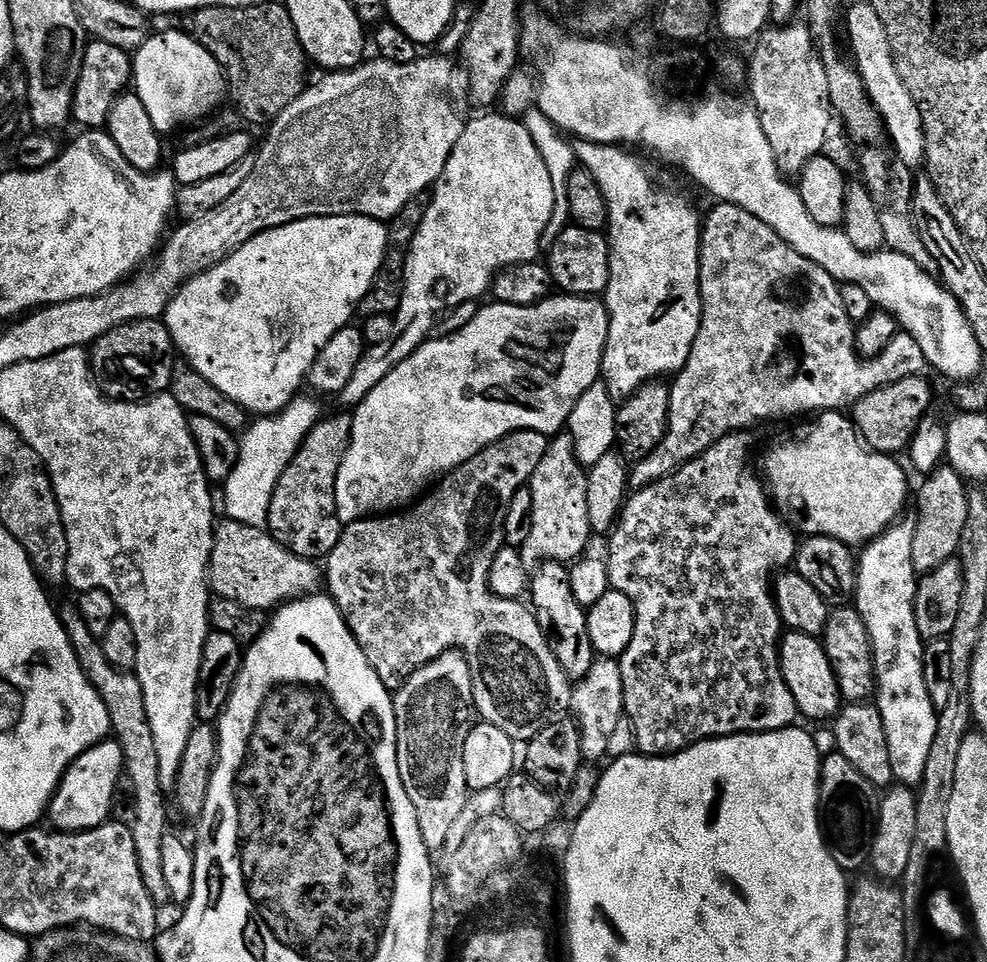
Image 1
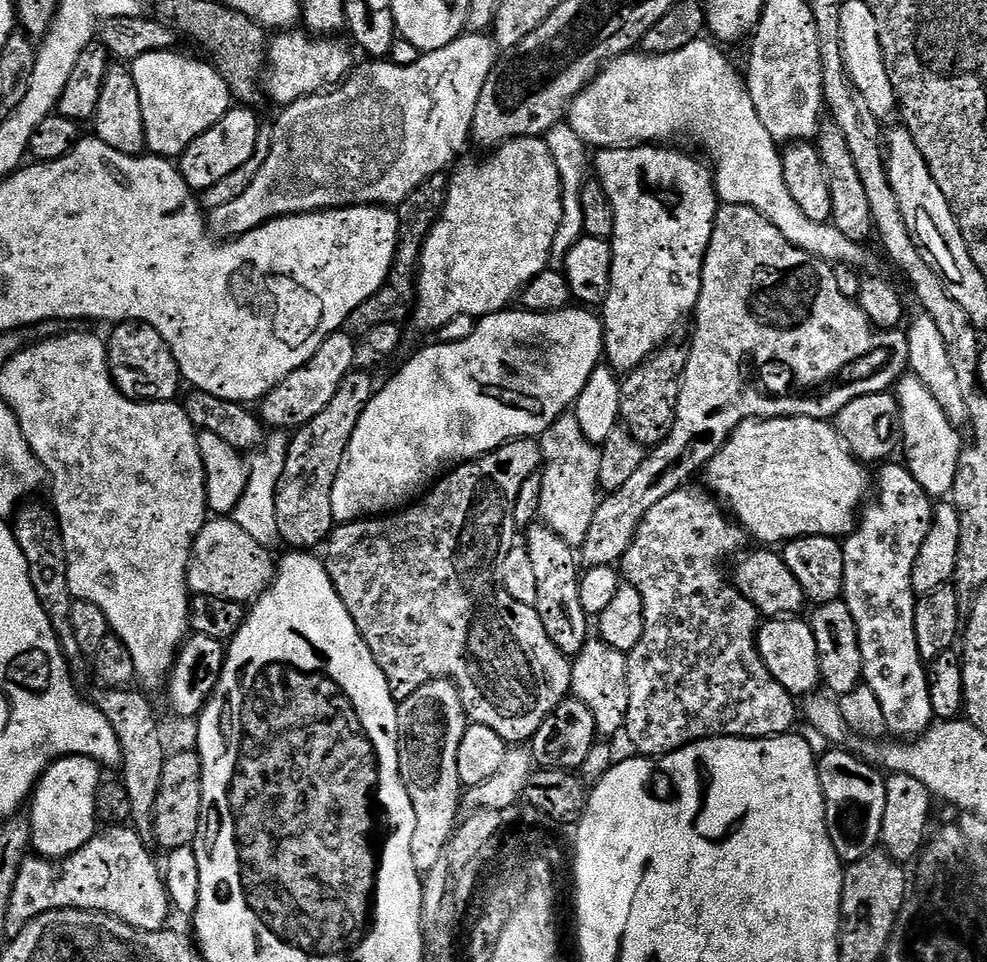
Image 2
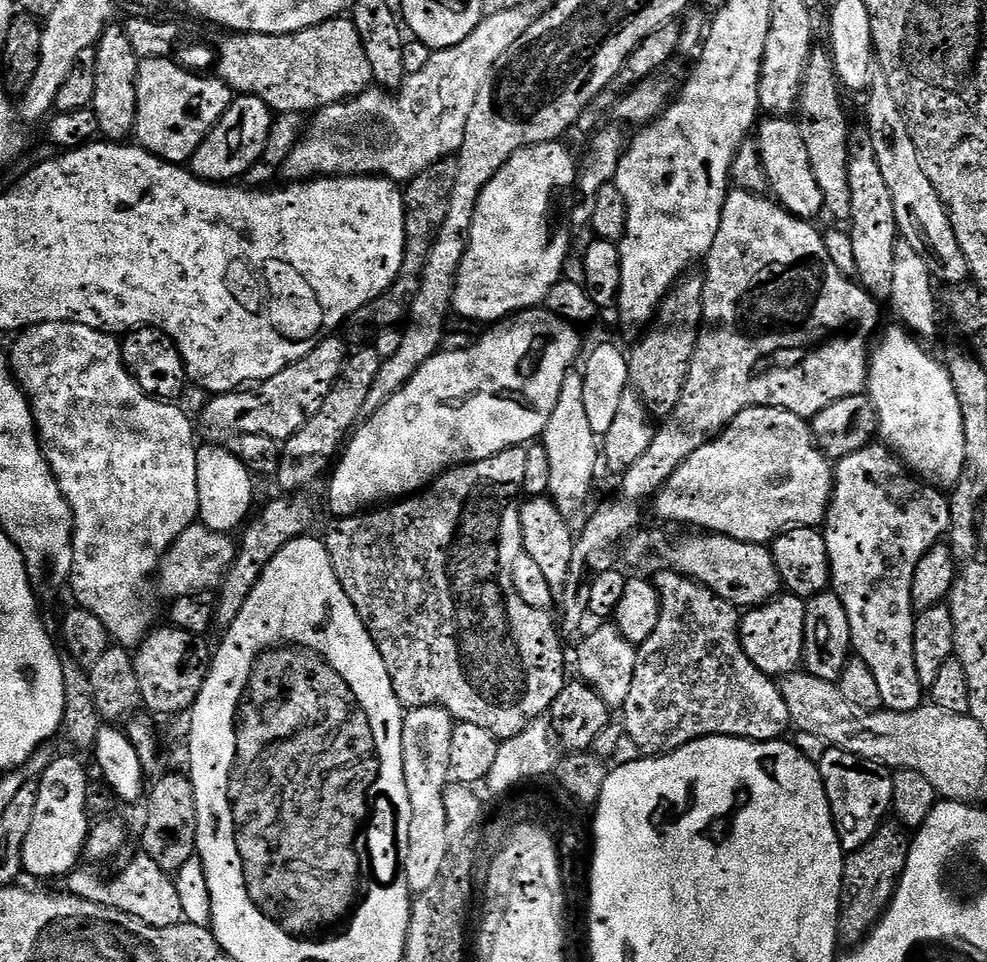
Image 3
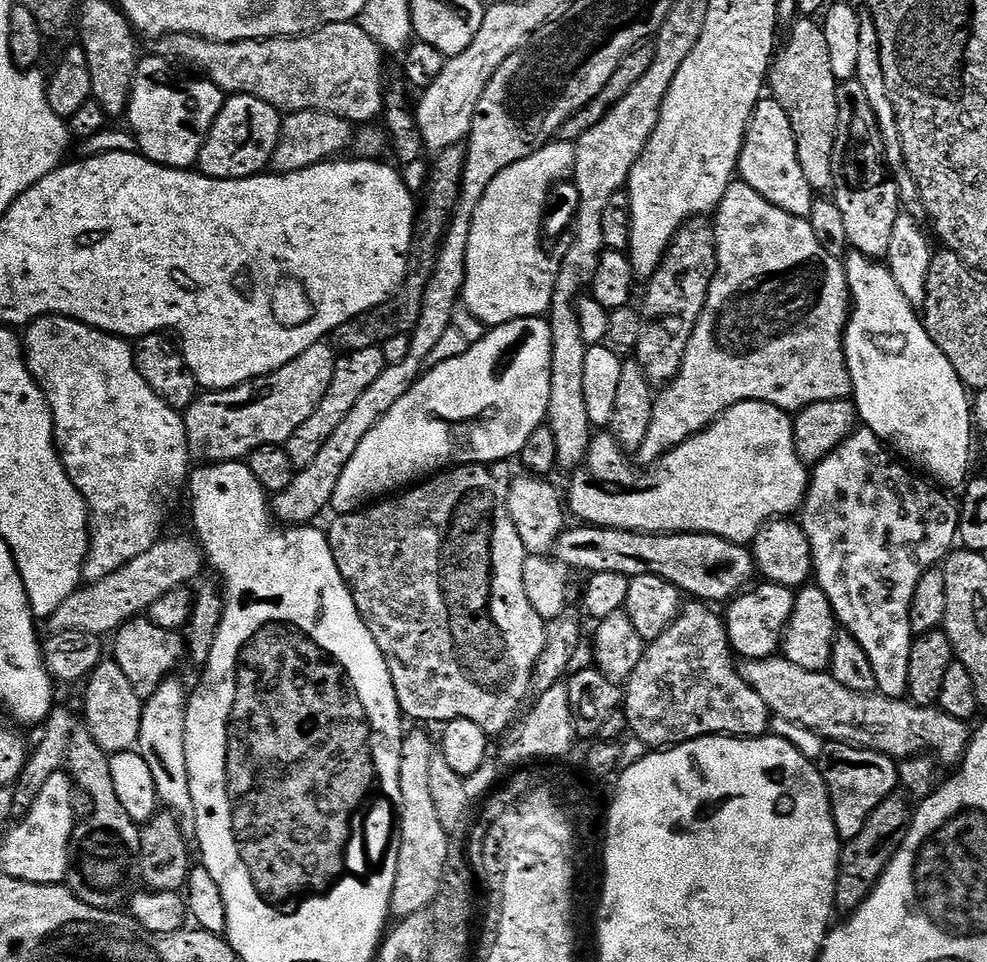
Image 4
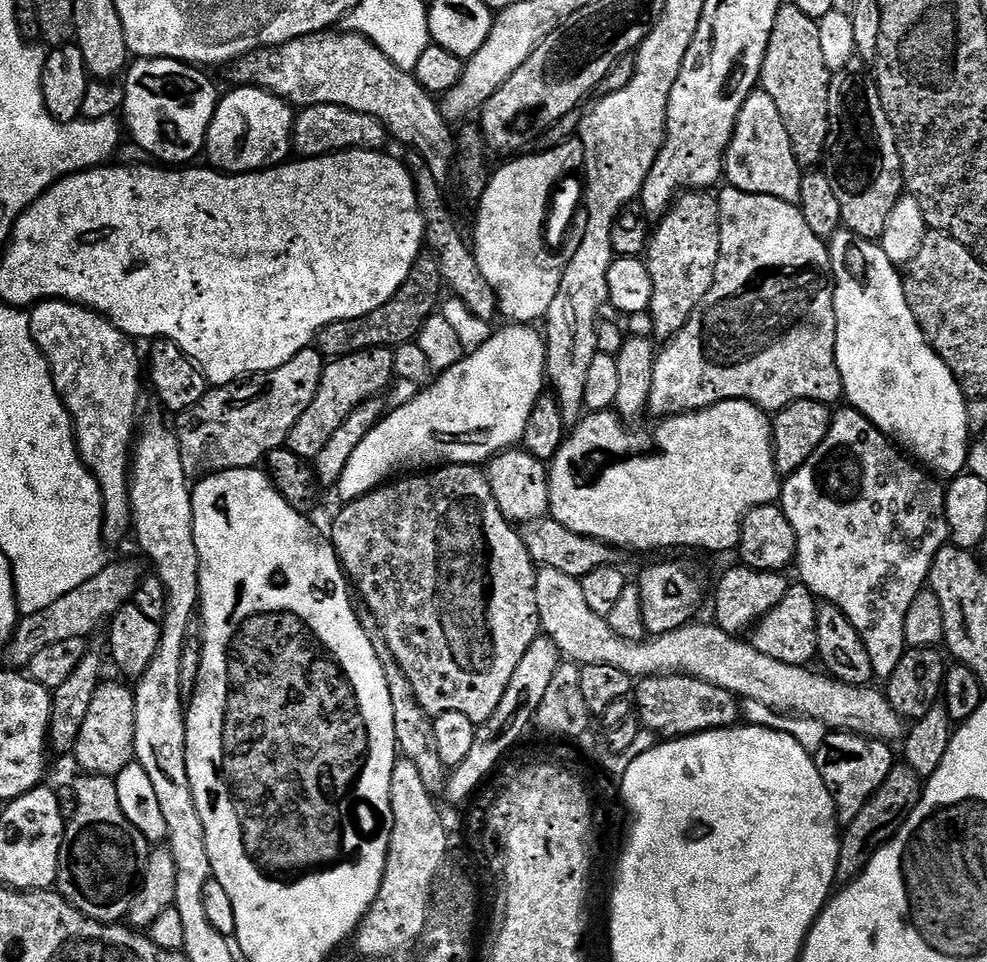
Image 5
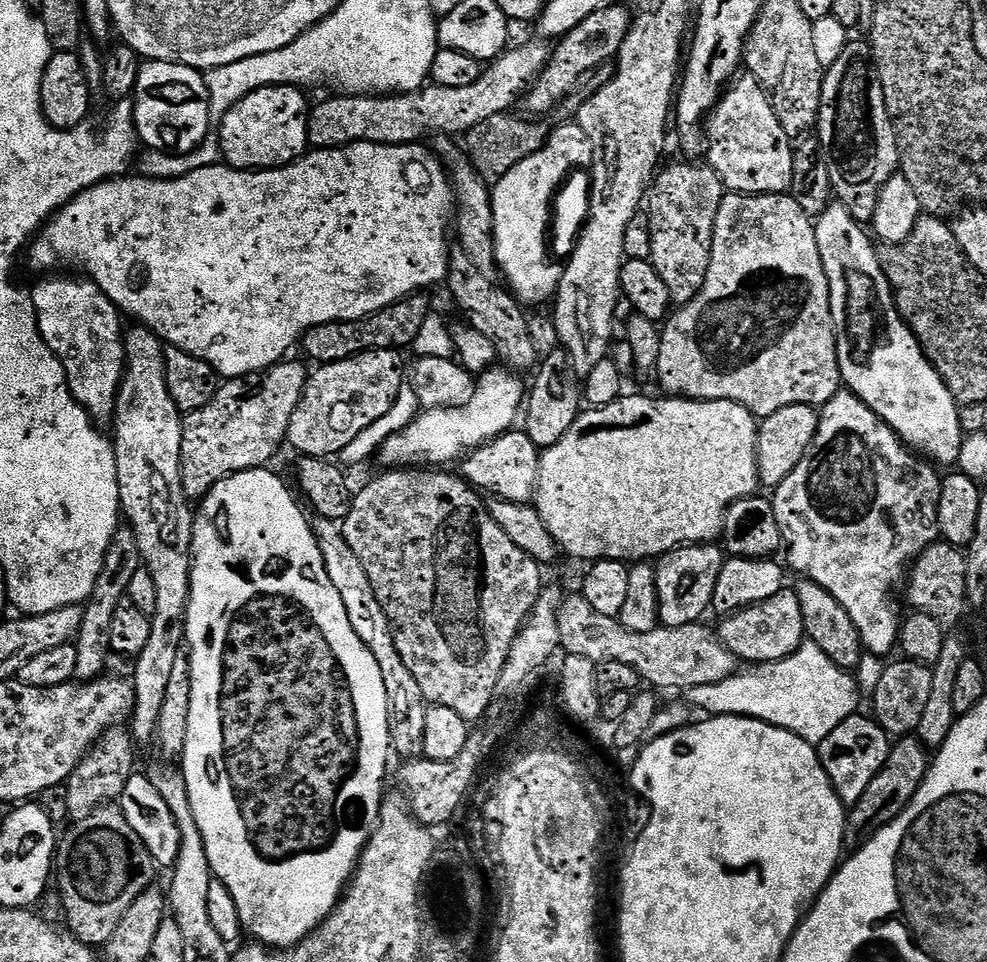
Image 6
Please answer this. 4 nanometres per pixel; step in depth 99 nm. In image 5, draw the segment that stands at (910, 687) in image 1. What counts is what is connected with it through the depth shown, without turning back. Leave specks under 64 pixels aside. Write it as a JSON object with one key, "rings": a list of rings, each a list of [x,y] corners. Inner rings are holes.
{"rings":[[[844,406],[841,412],[837,411],[832,418],[832,425],[822,438],[822,446],[810,454],[810,458],[802,467],[793,472],[791,476],[783,481],[779,505],[784,509],[786,518],[790,518],[790,526],[794,526],[796,535],[796,559],[794,561],[795,571],[800,571],[799,583],[805,584],[812,591],[813,596],[819,598],[823,603],[838,606],[846,618],[850,618],[854,630],[862,634],[862,642],[866,642],[866,654],[870,654],[870,666],[874,666],[874,677],[886,678],[894,674],[898,662],[902,662],[906,651],[904,642],[904,631],[906,630],[906,614],[910,610],[910,602],[928,584],[928,574],[932,571],[934,558],[949,543],[948,523],[946,522],[946,506],[944,505],[945,489],[940,488],[941,481],[933,478],[923,467],[917,466],[889,437],[879,432],[866,417],[856,408]]]}

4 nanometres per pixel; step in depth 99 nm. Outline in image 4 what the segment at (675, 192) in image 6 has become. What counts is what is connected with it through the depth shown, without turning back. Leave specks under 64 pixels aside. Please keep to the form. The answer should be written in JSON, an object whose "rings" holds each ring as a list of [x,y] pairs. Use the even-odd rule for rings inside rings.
{"rings":[[[707,219],[690,220],[678,230],[658,270],[646,281],[644,325],[636,340],[634,358],[653,386],[667,386],[678,374],[715,273],[716,229]]]}

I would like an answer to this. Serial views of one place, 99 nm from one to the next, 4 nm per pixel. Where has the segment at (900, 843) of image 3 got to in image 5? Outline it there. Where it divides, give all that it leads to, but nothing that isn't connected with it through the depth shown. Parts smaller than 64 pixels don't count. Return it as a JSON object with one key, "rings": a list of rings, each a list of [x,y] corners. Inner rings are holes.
{"rings":[[[893,763],[890,774],[886,774],[886,782],[882,782],[882,786],[874,790],[870,802],[862,806],[858,818],[854,818],[854,822],[850,822],[843,829],[836,867],[836,878],[841,885],[851,884],[856,877],[864,873],[864,867],[868,865],[875,852],[894,839],[906,818],[914,810],[914,806],[918,806],[921,791],[922,777],[914,774],[914,770],[910,770],[906,763]]]}

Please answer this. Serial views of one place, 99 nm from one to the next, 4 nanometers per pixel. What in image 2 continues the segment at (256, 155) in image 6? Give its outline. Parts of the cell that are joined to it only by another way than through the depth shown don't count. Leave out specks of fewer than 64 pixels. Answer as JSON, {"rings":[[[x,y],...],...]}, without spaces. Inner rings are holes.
{"rings":[[[233,106],[229,108],[225,116],[213,126],[206,130],[180,157],[178,157],[178,167],[182,178],[193,190],[203,190],[214,186],[221,178],[226,178],[226,174],[231,174],[233,170],[238,170],[238,166],[243,166],[250,159],[250,154],[254,154],[254,146],[258,146],[258,130],[261,117],[256,117],[251,107]]]}

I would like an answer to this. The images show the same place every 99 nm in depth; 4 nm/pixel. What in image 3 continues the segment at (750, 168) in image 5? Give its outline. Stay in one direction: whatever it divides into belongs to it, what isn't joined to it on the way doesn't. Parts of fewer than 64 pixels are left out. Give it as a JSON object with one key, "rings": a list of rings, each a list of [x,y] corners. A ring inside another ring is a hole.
{"rings":[[[783,116],[764,119],[759,121],[754,143],[760,152],[760,161],[768,176],[771,191],[776,191],[775,199],[784,211],[800,220],[815,221],[815,216],[824,212],[822,190],[814,178],[814,166],[810,166],[810,154],[806,154],[806,142],[802,142],[800,125],[795,119]]]}

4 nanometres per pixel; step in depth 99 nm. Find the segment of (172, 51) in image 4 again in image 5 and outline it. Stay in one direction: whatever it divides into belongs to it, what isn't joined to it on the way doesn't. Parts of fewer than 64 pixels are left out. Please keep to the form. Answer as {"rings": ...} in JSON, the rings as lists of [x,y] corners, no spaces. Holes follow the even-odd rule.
{"rings":[[[336,30],[315,32],[312,36],[303,36],[285,44],[260,46],[249,50],[231,65],[232,72],[236,75],[235,83],[240,86],[264,88],[300,110],[325,103],[357,111],[358,114],[372,115],[374,119],[381,121],[399,143],[407,144],[415,152],[422,154],[426,166],[430,166],[430,174],[434,174],[434,178],[438,178],[442,186],[447,185],[456,168],[456,138],[453,125],[446,119],[437,97],[426,91],[412,72],[404,72],[394,66],[394,62],[390,62],[390,58],[386,58],[386,54],[382,54],[382,50],[374,46],[374,42],[356,32],[344,30],[341,33],[339,36]]]}

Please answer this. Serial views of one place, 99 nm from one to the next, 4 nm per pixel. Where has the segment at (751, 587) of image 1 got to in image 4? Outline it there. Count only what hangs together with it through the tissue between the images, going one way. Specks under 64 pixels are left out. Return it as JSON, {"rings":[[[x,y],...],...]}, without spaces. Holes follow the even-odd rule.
{"rings":[[[704,602],[685,603],[679,618],[645,647],[642,662],[634,666],[634,674],[630,674],[626,682],[622,710],[628,716],[628,732],[649,749],[663,750],[700,736],[755,738],[769,731],[770,713],[766,702],[747,684],[741,669],[732,668],[734,653],[728,643],[728,631],[724,629],[723,619],[711,611],[715,612]]]}

